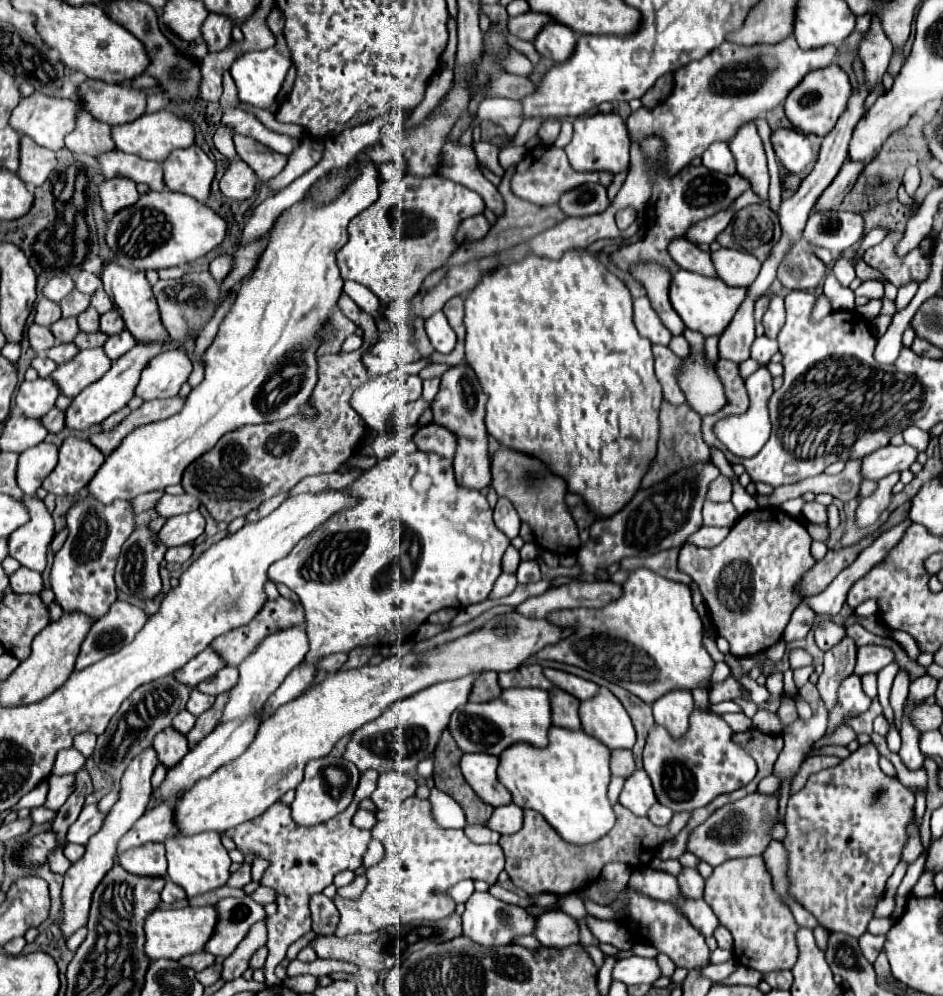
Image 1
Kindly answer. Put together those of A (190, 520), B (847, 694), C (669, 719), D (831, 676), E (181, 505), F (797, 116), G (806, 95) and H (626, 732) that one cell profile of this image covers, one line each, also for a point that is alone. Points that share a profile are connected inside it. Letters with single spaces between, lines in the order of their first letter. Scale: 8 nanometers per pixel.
A
B
C
D
E
F G
H

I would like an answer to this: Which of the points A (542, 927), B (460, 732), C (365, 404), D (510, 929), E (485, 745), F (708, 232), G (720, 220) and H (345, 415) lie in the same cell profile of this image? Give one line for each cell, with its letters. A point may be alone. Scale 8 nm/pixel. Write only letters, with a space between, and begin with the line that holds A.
A
B E
C
D
F G
H

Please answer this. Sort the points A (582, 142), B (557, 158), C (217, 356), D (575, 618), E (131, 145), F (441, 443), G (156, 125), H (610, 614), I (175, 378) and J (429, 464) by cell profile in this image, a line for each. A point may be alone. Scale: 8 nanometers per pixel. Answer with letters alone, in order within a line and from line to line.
A
B
C
D H
E G
F
I
J

